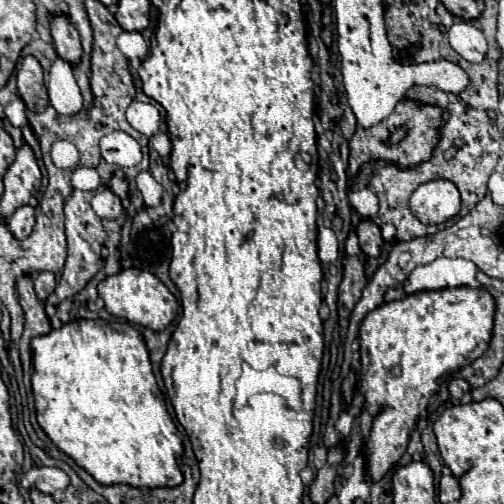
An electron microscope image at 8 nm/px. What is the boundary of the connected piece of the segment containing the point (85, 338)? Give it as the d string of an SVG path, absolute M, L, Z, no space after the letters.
M101 318L97 320L75 320L59 330L51 330L49 334L43 334L39 338L31 340L31 350L33 350L33 394L35 394L35 408L37 408L37 422L45 430L45 434L51 438L51 442L69 454L81 468L85 468L99 484L129 484L137 488L157 488L157 486L179 486L183 482L183 474L177 470L177 458L183 452L183 440L181 432L173 424L173 418L169 416L165 408L165 398L155 382L151 362L149 362L149 350L145 346L143 336L127 322L105 322Z

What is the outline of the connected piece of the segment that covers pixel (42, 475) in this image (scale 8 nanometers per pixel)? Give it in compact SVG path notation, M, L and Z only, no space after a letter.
M33 466L27 474L21 478L23 488L37 488L45 494L53 494L55 490L65 490L69 486L69 476L59 468L47 468L47 466Z

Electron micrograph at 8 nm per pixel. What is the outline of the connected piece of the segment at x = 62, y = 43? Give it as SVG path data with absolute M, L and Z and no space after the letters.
M49 18L51 22L51 36L55 42L55 50L57 54L75 64L79 62L83 50L81 50L81 42L79 42L79 32L75 30L75 24L71 22L71 18Z

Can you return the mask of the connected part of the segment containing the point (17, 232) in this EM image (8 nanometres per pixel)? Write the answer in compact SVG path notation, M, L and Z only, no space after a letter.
M21 206L19 210L15 210L15 214L9 218L7 222L9 230L13 232L15 238L27 238L35 226L35 208L33 206Z

